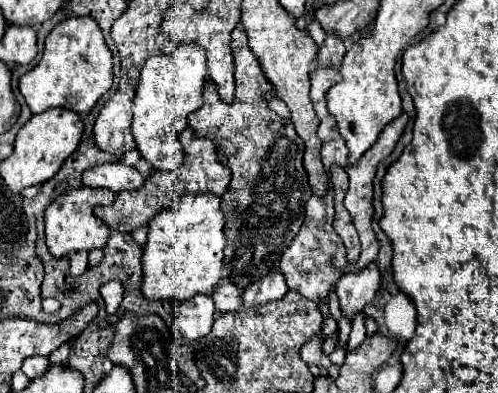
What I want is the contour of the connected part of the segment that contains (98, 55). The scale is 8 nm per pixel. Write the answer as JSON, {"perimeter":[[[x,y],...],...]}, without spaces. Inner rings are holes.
{"perimeter":[[[70,17],[60,21],[46,37],[40,63],[20,77],[18,89],[32,113],[50,107],[72,109],[86,115],[96,101],[112,87],[112,53],[102,39],[102,31],[92,17]]]}

